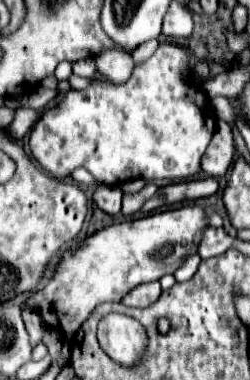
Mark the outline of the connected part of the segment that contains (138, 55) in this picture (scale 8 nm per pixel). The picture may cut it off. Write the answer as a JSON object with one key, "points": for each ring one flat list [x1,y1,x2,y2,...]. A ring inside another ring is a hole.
{"points":[[157,39,150,40,149,42,140,45,131,54,134,62,135,63,144,62,154,54,158,46,159,46,159,41]]}

